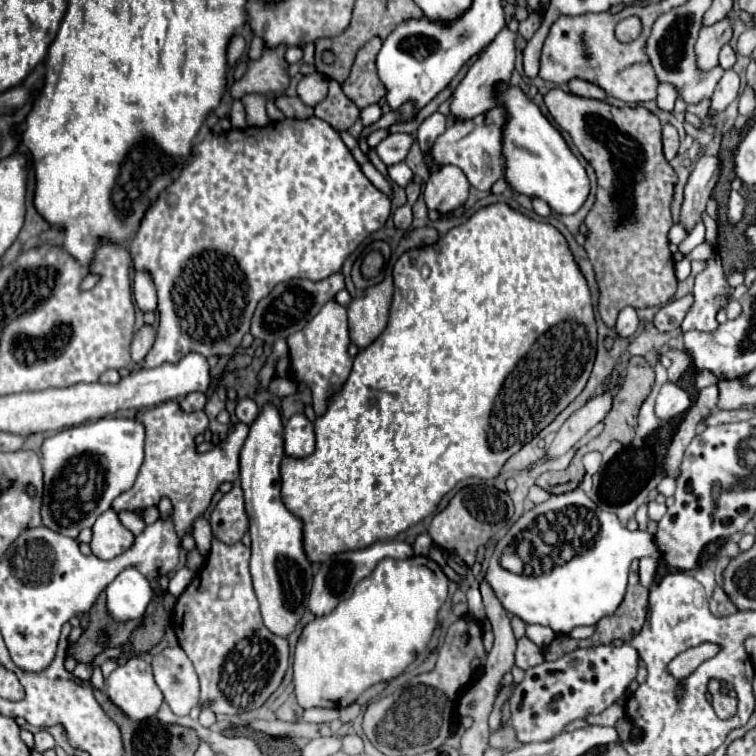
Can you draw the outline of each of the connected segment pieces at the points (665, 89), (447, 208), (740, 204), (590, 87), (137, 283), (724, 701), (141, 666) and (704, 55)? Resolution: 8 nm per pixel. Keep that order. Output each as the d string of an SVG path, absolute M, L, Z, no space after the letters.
M659 85L659 89L657 89L657 99L655 99L655 103L657 103L659 109L663 109L663 111L673 111L675 99L677 99L677 93L675 93L675 89L673 89L671 85Z
M441 165L437 173L431 173L423 191L423 199L429 211L439 211L441 215L447 215L463 205L467 193L469 181L465 173L461 173L461 169L453 165Z
M731 191L729 205L727 205L727 225L737 225L745 209L745 201L737 191Z
M571 79L569 91L575 93L575 95L581 95L581 97L593 97L593 99L599 99L599 101L607 99L607 93L599 85L593 85L593 83L583 81L583 79Z
M141 271L135 273L133 299L135 299L135 305L141 313L155 311L157 295L155 295L155 289L153 289L153 281L149 281L149 273L141 273Z
M713 693L713 701L711 701L717 717L721 719L729 719L737 713L737 699L729 697L729 695L721 695L721 693Z
M133 657L125 665L119 665L107 677L105 693L131 721L137 723L153 717L163 703L163 693L153 681L151 663L143 657Z
M723 17L715 25L703 27L697 39L697 65L701 71L717 67L719 51L725 43L729 43L733 37L733 21L729 17Z

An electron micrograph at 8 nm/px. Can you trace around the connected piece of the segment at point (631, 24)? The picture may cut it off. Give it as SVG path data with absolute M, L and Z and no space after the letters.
M627 17L627 19L623 19L623 21L617 25L617 29L615 29L617 39L623 41L623 43L637 39L639 33L641 33L641 21L637 21L637 17Z

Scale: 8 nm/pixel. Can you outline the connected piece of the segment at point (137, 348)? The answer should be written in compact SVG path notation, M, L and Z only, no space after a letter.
M143 325L137 335L133 337L133 343L131 343L131 359L133 363L141 363L145 359L145 355L149 353L149 349L153 347L153 341L155 341L155 331L153 327L149 325Z

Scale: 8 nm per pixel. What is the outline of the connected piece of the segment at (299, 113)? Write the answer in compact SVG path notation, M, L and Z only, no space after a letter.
M281 95L277 99L277 107L285 113L285 117L289 119L309 119L313 117L313 107L305 105L299 97L287 97L287 95Z

